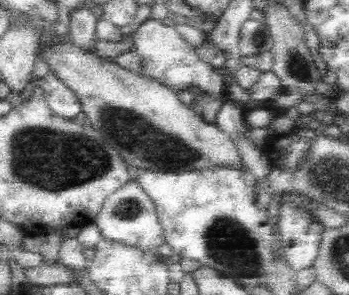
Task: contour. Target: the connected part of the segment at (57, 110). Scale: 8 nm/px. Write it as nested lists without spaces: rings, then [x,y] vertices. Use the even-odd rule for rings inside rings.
[[[50,69],[44,76],[30,79],[25,87],[19,90],[20,100],[27,101],[34,90],[37,89],[42,91],[48,106],[54,111],[54,114],[73,119],[82,112],[80,97],[62,81],[58,71]]]

